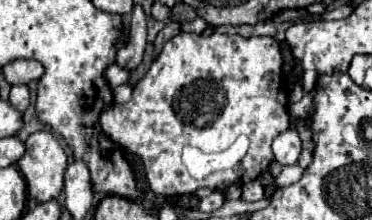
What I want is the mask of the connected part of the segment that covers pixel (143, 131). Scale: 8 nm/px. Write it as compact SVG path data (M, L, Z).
M181 32L165 42L145 78L133 88L127 104L109 106L99 116L99 132L133 152L145 166L149 188L159 196L193 194L197 188L225 189L255 180L273 164L271 142L289 128L289 100L281 90L283 58L275 38L243 38L213 32L211 36Z

